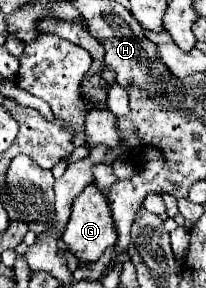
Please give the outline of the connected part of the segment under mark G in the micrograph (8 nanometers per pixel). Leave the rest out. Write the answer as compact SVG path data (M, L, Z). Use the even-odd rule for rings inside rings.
M89 184L77 198L71 210L71 218L67 224L67 230L63 234L63 242L67 244L67 248L71 250L71 254L77 260L87 260L87 262L97 262L99 256L105 252L107 246L115 244L117 234L113 228L113 218L111 218L111 210L109 204L105 200L105 196L101 194L101 190L93 184Z

